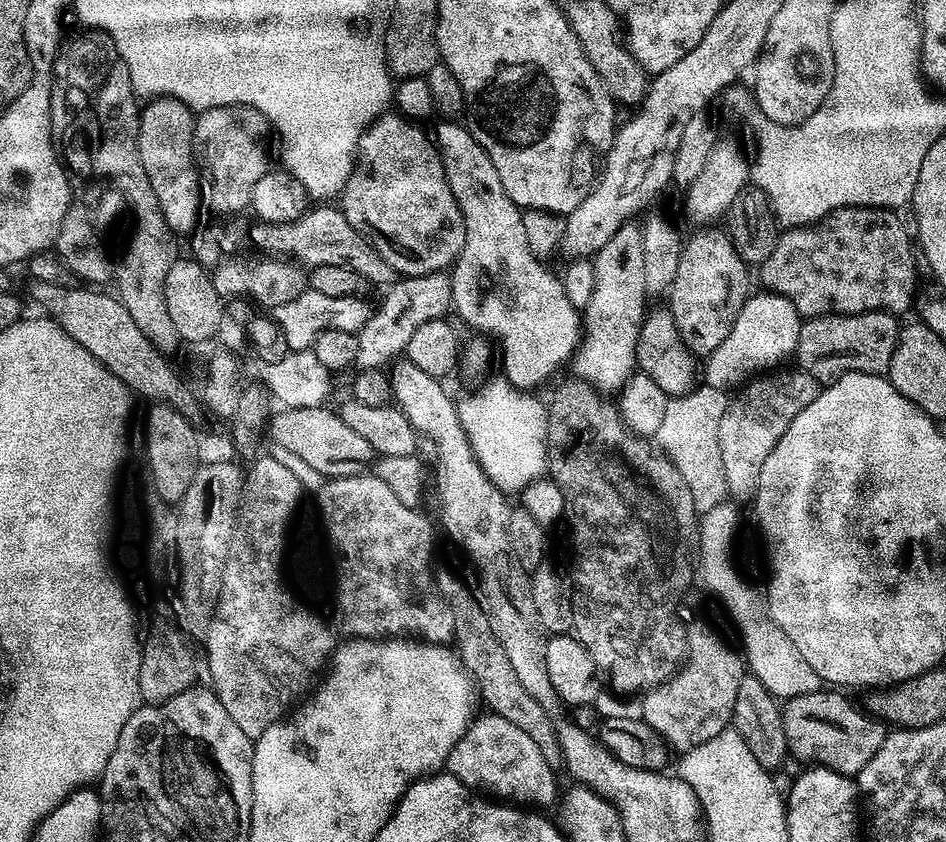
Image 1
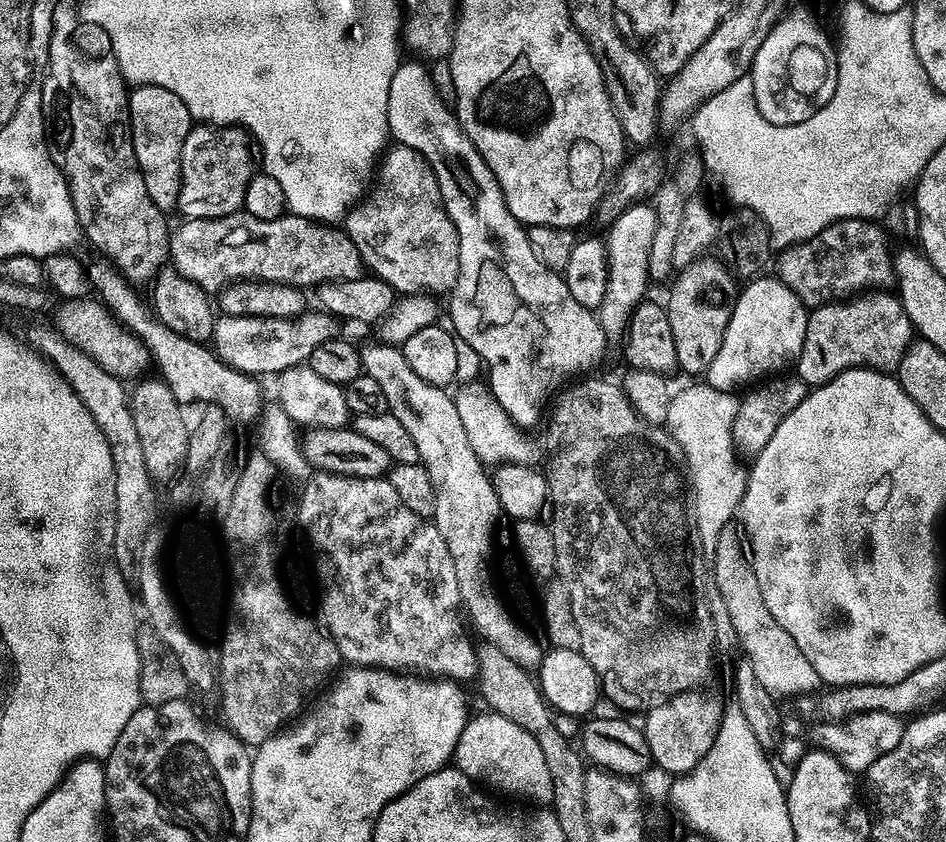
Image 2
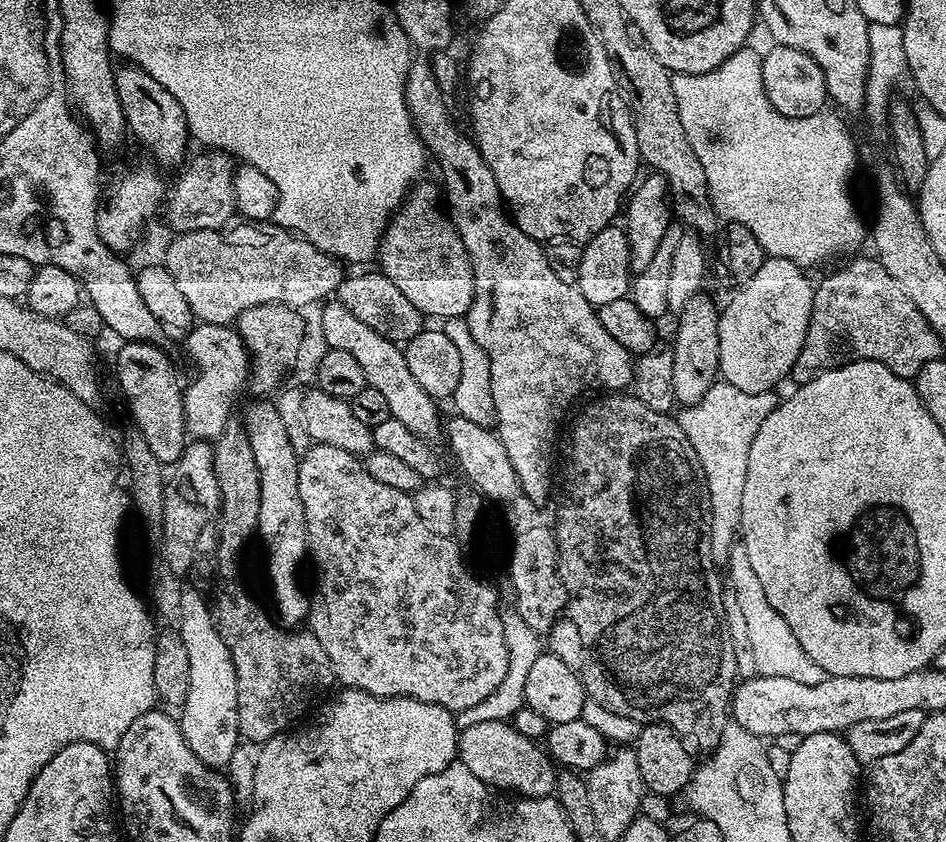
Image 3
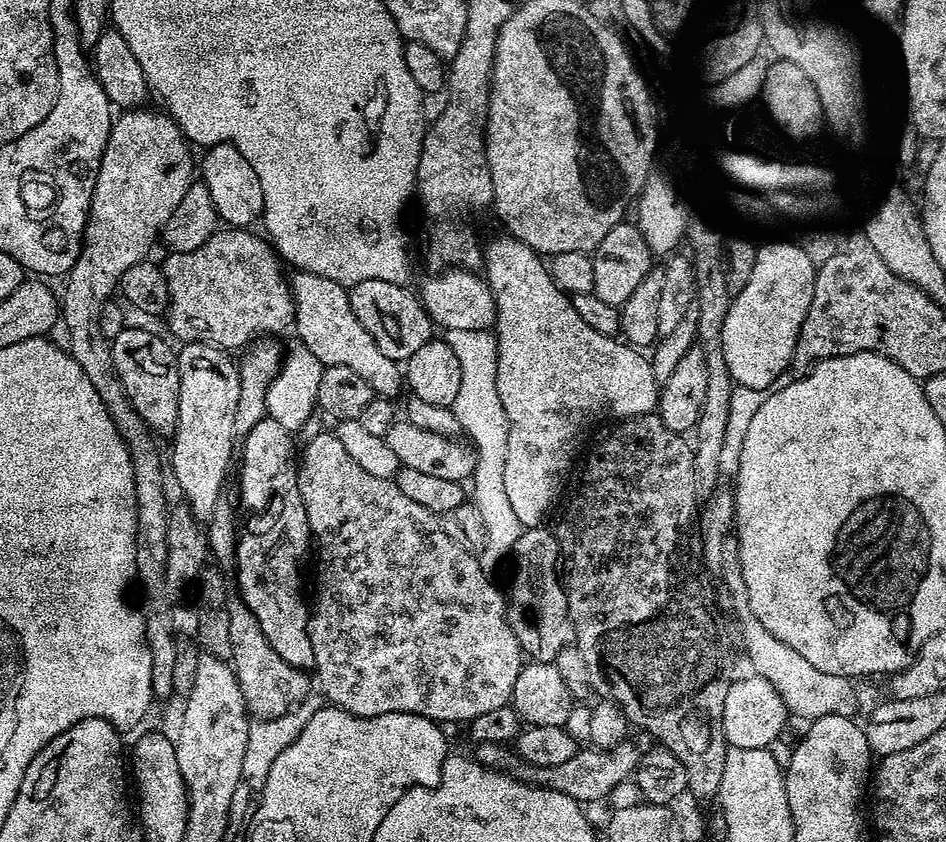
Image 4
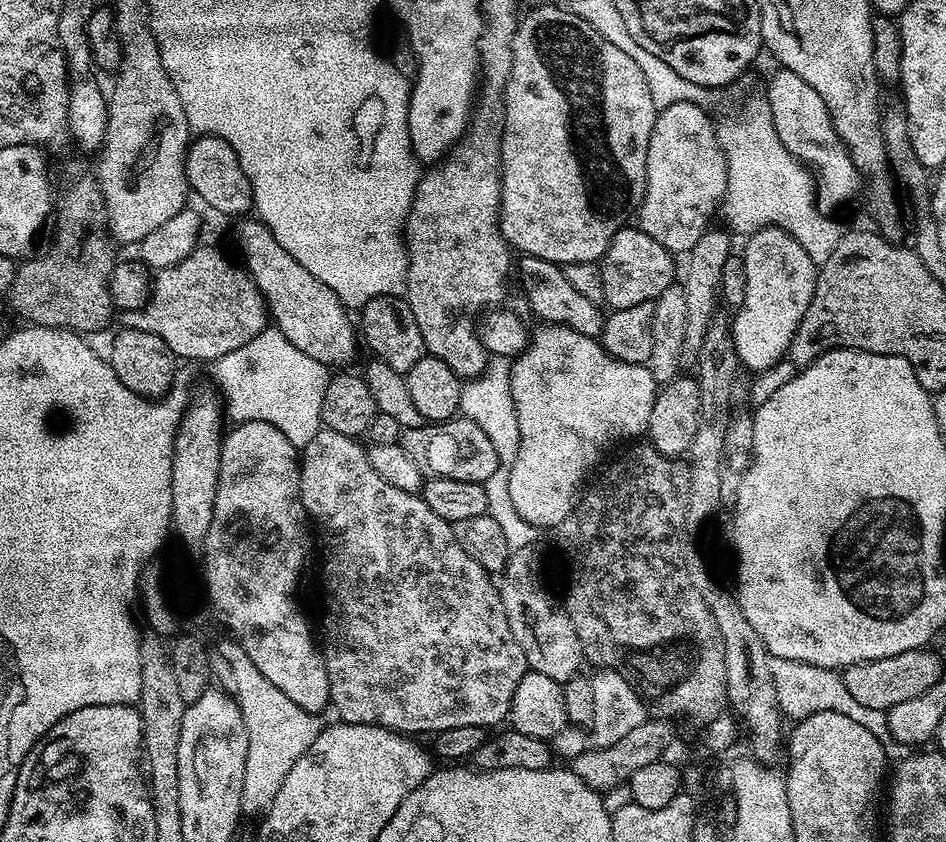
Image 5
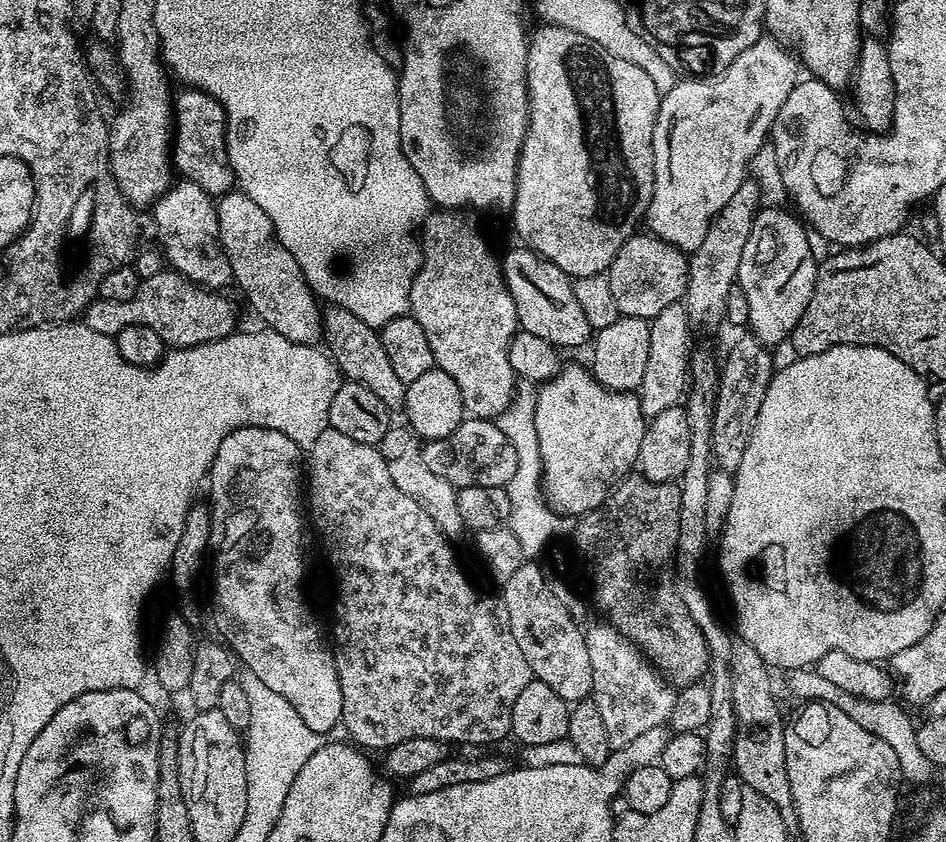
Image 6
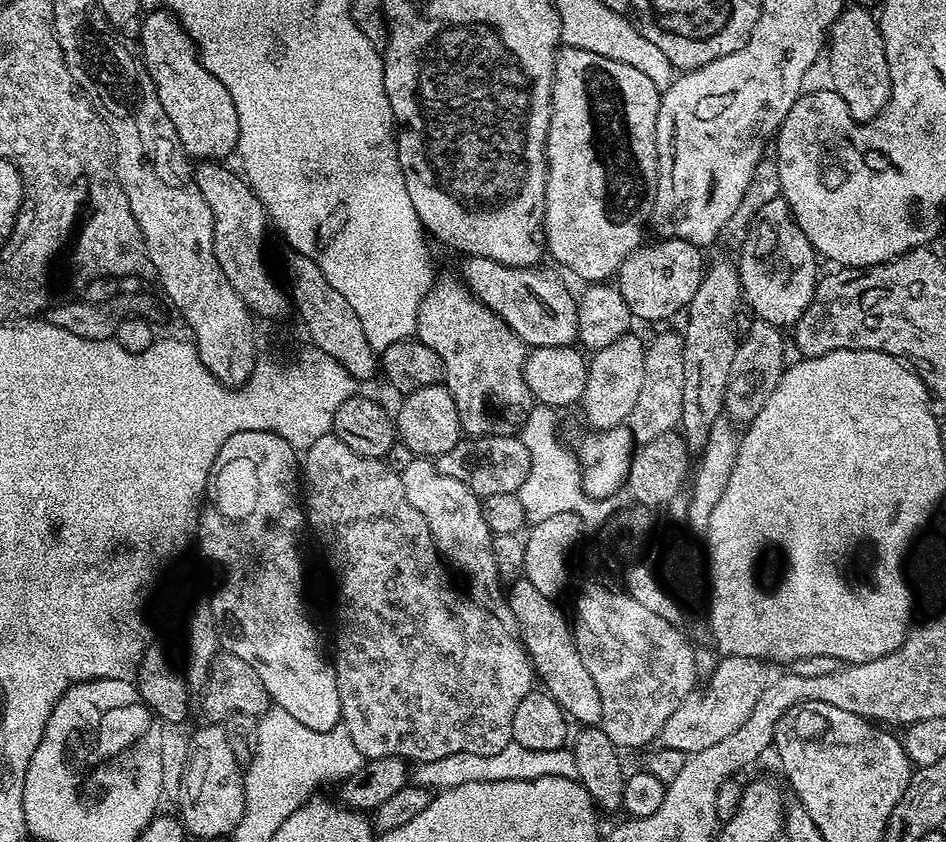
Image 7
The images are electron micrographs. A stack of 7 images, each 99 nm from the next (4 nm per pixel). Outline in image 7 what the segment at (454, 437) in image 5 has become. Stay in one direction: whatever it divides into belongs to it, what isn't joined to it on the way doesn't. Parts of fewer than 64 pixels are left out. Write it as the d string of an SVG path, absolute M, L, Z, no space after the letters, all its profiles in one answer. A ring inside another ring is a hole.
M473 436L462 438L454 450L435 457L435 466L449 478L458 478L476 496L519 493L530 466L530 454L516 436Z

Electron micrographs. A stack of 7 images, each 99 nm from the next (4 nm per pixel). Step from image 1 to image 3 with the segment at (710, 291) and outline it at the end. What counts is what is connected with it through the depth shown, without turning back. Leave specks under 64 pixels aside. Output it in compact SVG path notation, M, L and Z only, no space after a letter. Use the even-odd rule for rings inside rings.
M706 294L690 298L678 314L676 341L670 345L673 356L673 392L675 403L680 406L699 404L707 391L720 376L720 351L718 350L718 326L721 309Z

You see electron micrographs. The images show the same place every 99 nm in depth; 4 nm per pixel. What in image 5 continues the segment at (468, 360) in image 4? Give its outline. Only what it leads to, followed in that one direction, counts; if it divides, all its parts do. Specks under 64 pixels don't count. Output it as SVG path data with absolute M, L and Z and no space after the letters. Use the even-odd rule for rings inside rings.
M492 358L488 361L487 368L481 376L469 379L460 389L460 412L463 419L478 422L482 430L490 438L494 450L498 450L500 468L490 474L490 478L484 483L483 488L488 503L487 515L498 522L502 534L506 534L506 542L509 549L515 550L522 546L536 544L538 530L530 522L526 522L514 510L514 502L510 499L510 468L514 458L518 458L518 414L514 410L514 398L510 394L510 378L508 377L510 364L504 358Z

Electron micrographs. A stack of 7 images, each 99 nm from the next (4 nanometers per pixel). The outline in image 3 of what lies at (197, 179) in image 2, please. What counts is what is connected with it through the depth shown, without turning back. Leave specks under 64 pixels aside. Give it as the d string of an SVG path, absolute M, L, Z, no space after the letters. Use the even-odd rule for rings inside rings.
M204 150L201 153L201 156L196 156L193 160L191 157L179 169L180 177L177 178L173 188L171 185L170 195L166 200L168 224L173 228L171 231L176 234L223 228L237 215L232 181L233 157L221 150Z

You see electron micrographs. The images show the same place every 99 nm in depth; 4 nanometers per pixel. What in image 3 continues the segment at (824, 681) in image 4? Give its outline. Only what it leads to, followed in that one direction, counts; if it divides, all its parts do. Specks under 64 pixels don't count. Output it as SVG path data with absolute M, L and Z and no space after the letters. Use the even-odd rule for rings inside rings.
M736 542L729 551L727 583L734 590L738 598L738 607L742 610L744 625L750 634L750 650L754 650L754 666L757 673L762 676L777 676L778 678L790 678L793 682L802 682L806 686L814 686L826 678L822 666L818 666L802 650L798 638L786 626L782 617L766 602L766 592L762 590L762 582L758 582L758 574L750 566L750 557L746 554L746 546L743 542Z

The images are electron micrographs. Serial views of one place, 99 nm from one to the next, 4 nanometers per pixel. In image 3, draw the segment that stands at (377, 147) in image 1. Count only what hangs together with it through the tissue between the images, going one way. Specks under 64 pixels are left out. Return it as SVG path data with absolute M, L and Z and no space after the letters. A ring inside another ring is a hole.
M423 180L413 183L404 203L397 208L384 231L380 233L378 268L386 278L390 278L390 282L394 282L394 286L398 286L398 290L402 290L402 294L406 294L406 299L419 310L421 316L440 316L441 321L455 316L467 317L474 298L472 263L458 230L452 224L452 217L446 211L441 189L437 185L435 188L430 181Z

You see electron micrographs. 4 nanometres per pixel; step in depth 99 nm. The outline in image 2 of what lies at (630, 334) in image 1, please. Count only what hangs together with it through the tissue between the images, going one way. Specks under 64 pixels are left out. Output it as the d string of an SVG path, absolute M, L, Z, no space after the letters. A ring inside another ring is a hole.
M637 202L628 205L617 220L611 221L612 228L606 235L608 250L608 282L604 301L598 309L600 325L609 338L623 337L632 311L645 299L644 291L650 287L648 263L650 242L654 242L656 215L651 203Z

